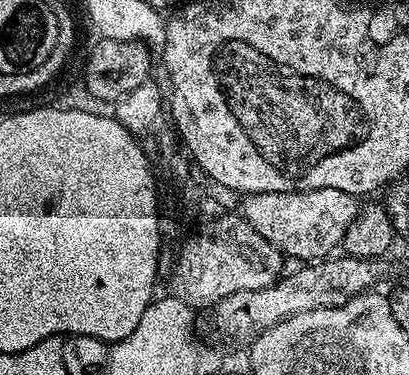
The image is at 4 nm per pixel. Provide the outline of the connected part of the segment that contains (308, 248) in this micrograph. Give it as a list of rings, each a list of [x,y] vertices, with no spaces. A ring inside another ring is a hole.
[[[301,189],[293,193],[249,193],[242,198],[241,215],[269,243],[280,249],[288,258],[296,257],[299,263],[314,263],[326,259],[342,246],[349,223],[361,208],[356,194],[324,189]]]

